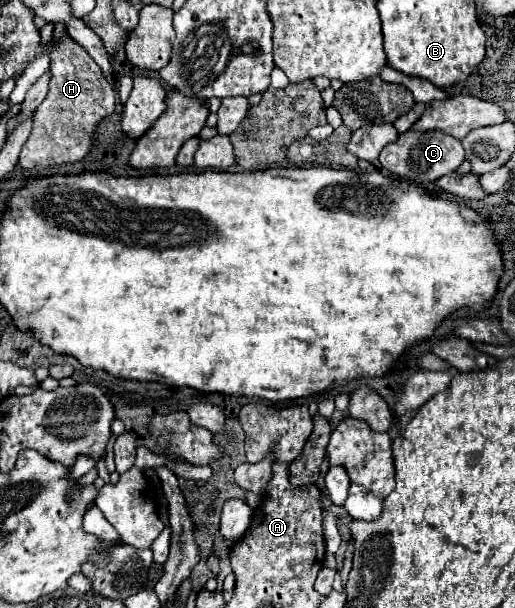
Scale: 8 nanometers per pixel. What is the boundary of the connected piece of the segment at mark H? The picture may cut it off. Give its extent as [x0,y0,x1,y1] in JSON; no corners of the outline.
[18,35,114,171]

